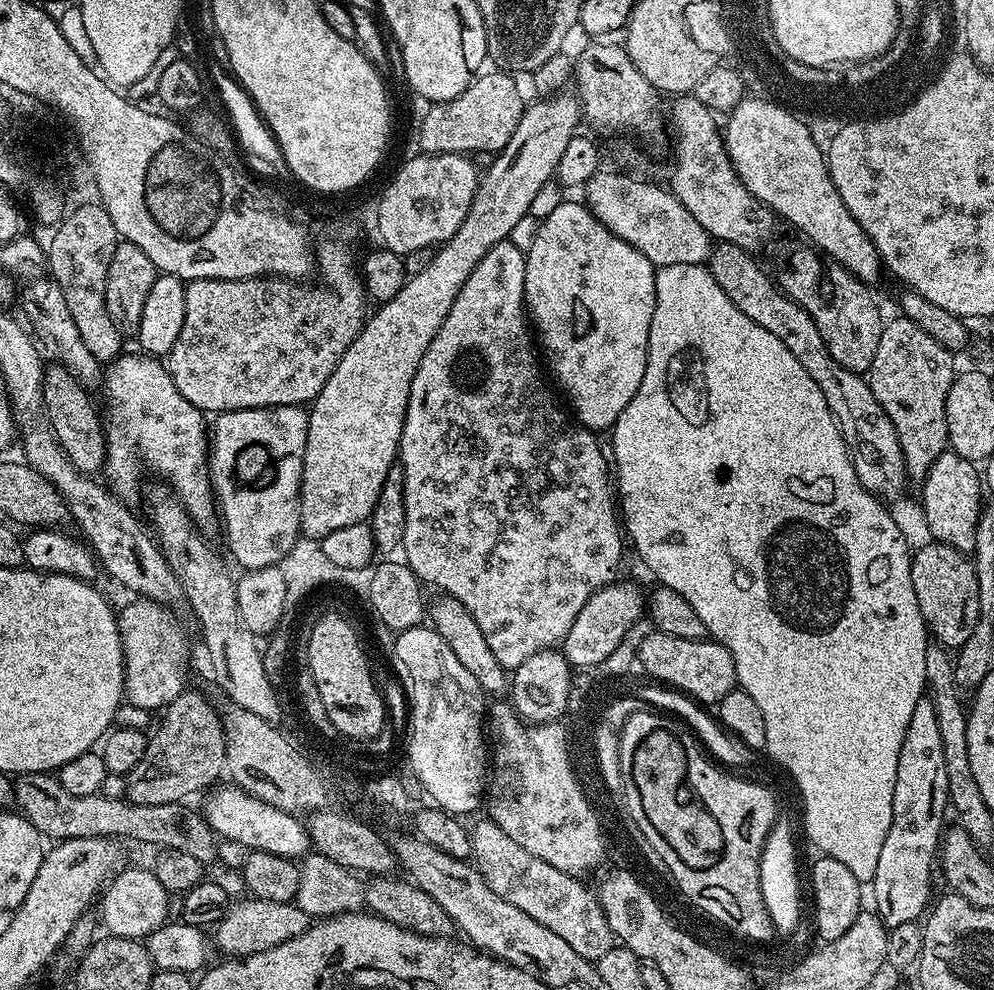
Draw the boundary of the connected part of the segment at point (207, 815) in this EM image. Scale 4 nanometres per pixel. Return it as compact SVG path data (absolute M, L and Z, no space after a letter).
M216 786L207 793L208 801L202 807L202 815L220 840L240 842L247 850L278 854L287 860L296 860L309 851L309 833L299 815L276 809L258 797L237 786Z

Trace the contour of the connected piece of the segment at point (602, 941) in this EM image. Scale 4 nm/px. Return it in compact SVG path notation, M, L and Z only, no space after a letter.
M491 818L483 819L470 828L471 859L486 886L490 886L498 898L506 898L506 902L530 914L534 922L542 922L546 930L554 930L554 934L563 938L577 954L582 954L582 958L593 962L602 958L614 945L614 937L597 895L588 890L583 879L550 866L550 862L542 862L542 858L534 858L530 850L522 850L522 846L518 846L518 842L514 842L514 838L503 832Z

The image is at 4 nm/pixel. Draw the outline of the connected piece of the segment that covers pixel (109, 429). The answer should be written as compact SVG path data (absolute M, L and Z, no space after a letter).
M135 355L117 356L102 376L102 389L108 399L103 479L117 496L129 498L140 488L140 459L144 456L150 471L172 483L171 491L182 501L196 527L211 534L218 528L218 509L210 471L209 421L204 421L205 413L178 394L178 386L174 386L163 359Z

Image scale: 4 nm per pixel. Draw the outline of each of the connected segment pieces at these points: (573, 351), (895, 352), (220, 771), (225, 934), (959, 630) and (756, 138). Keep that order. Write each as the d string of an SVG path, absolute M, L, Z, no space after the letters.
M565 199L539 221L533 245L526 251L524 303L535 335L538 340L540 335L544 343L544 352L552 363L552 372L560 379L572 403L571 411L575 419L597 434L603 433L603 428L604 431L611 429L626 406L630 406L630 398L638 394L642 374L646 374L650 322L654 318L656 305L654 265L638 250L634 250L634 246L606 230L606 226L594 218L587 204L575 204Z
M897 315L897 320L892 320L883 325L878 338L878 351L874 354L874 362L868 367L866 379L870 390L874 390L874 398L878 398L878 406L886 410L890 422L898 436L898 442L902 448L902 458L904 459L904 468L909 477L916 482L923 481L924 475L934 466L934 462L948 448L948 435L946 434L946 394L950 390L954 379L952 372L953 353L949 352L922 326L914 326L903 315Z
M185 690L178 694L178 698L174 698L174 702L170 702L168 707L163 709L161 716L164 717L161 718L156 733L151 733L148 741L144 763L134 766L134 770L129 772L126 777L126 796L133 804L158 806L159 804L175 804L187 801L187 796L211 789L219 781L216 779L220 775L224 776L226 772L226 738L224 737L221 713L218 710L216 712L215 706L210 701L200 700L198 693Z
M244 898L241 904L233 903L224 916L214 925L216 944L228 958L243 958L262 954L262 950L270 950L282 942L290 942L298 938L310 927L310 918L295 902L266 902L255 898Z
M927 542L911 553L910 582L914 582L914 598L924 619L924 625L934 637L935 643L949 650L959 650L971 637L978 622L978 580L975 566L967 555L949 544Z
M749 95L744 98L736 108L727 113L728 125L722 128L724 148L728 152L728 161L735 170L740 185L751 196L758 198L770 211L775 212L781 221L793 224L809 245L815 246L829 261L840 264L854 275L861 283L872 286L882 273L882 261L874 242L858 226L854 214L846 210L846 202L842 202L842 194L834 186L834 182L828 173L828 162L825 149L822 144L812 137L812 132L799 120L800 116L795 112L780 110L777 101L772 98L761 98Z

